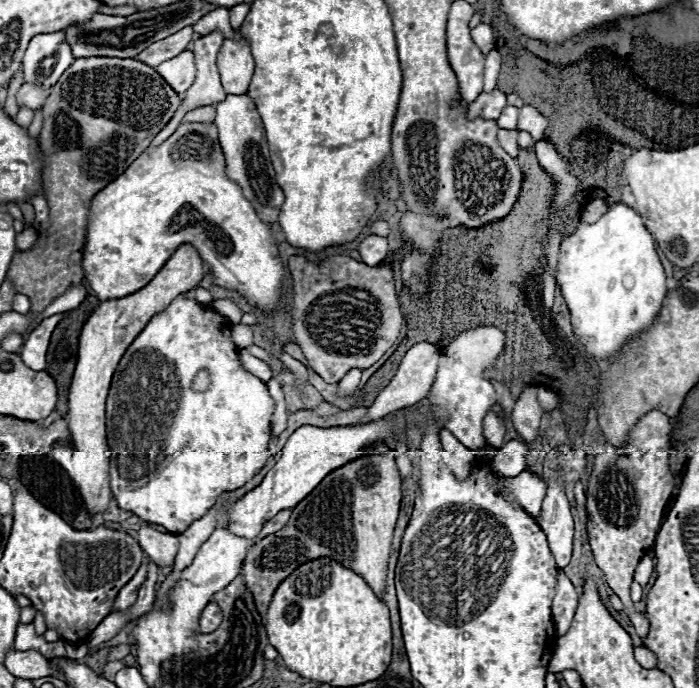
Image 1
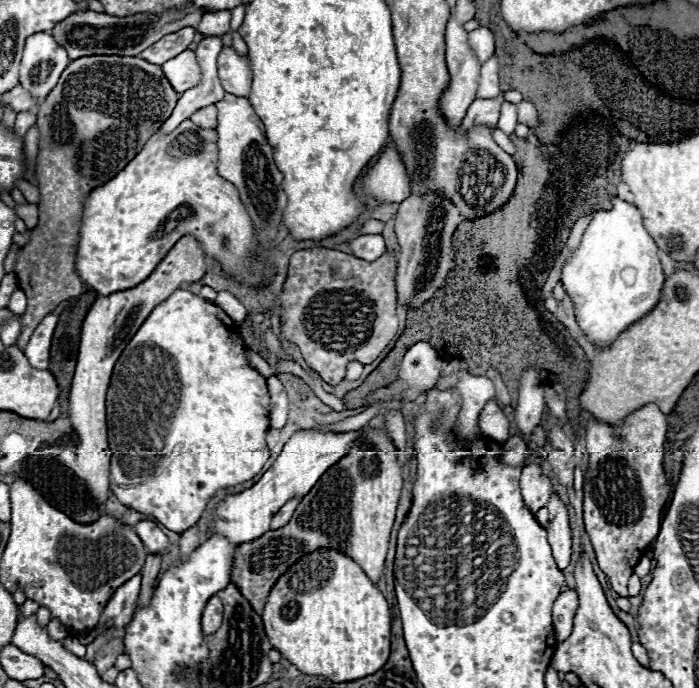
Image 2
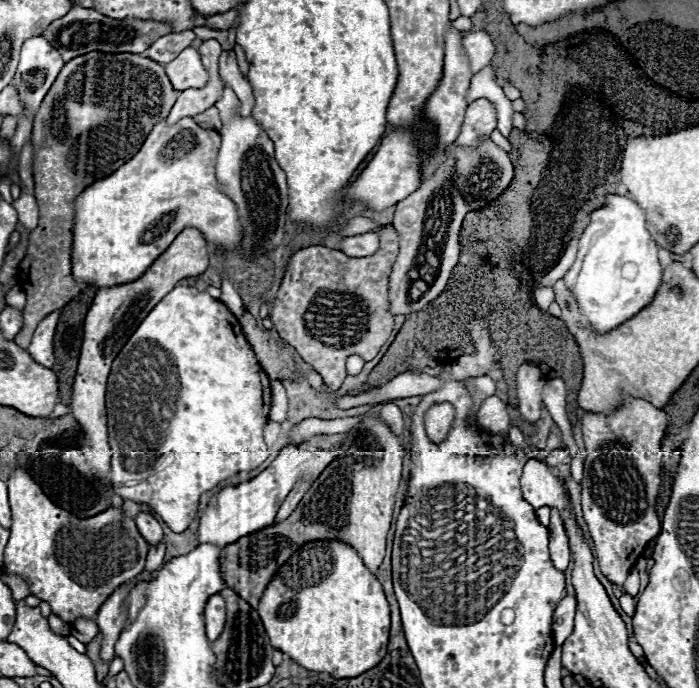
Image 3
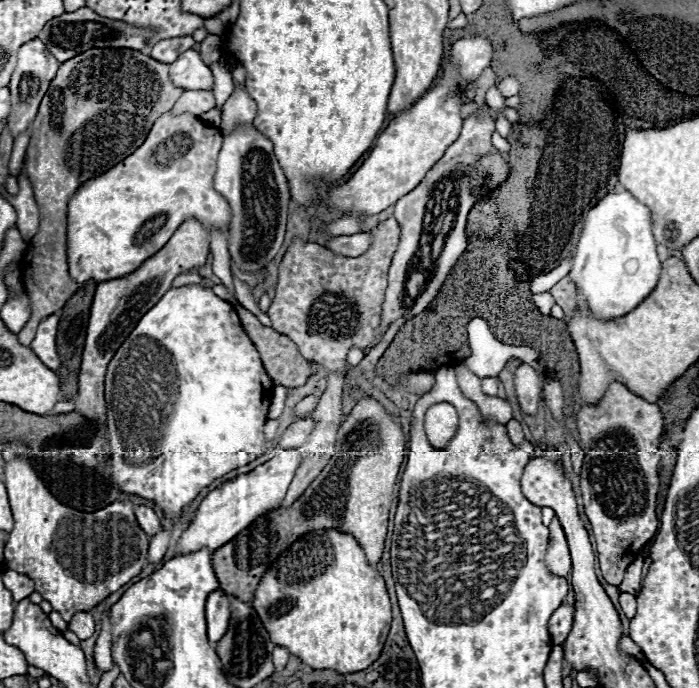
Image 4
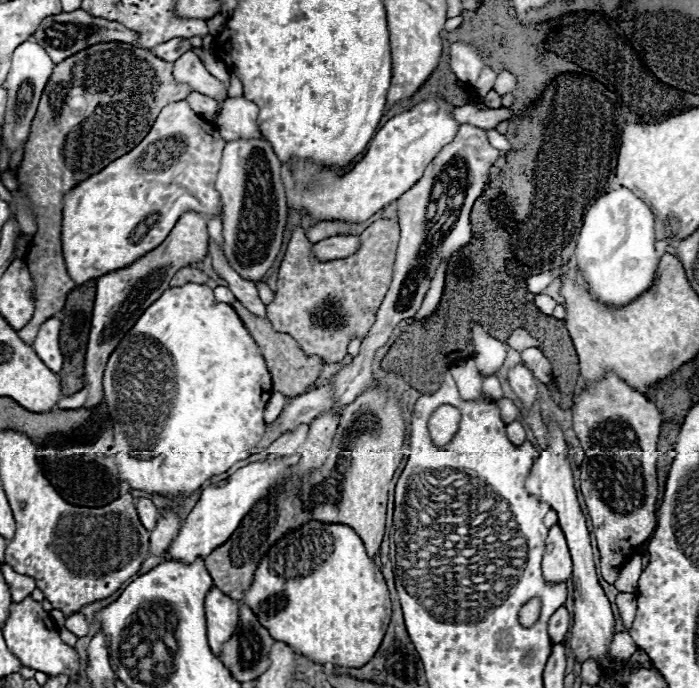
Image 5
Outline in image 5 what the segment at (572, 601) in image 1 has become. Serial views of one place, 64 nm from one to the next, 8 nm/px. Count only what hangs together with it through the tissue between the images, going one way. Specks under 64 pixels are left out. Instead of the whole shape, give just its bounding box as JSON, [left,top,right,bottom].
[548,606,570,644]

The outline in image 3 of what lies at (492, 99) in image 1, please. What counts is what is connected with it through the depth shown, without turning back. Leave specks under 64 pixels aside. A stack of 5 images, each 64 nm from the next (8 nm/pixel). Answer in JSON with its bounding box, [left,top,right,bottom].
[452,98,496,148]

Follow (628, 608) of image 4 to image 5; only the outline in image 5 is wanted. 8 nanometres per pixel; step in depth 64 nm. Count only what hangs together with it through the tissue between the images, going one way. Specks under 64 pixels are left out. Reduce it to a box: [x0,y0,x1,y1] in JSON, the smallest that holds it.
[616,592,636,628]

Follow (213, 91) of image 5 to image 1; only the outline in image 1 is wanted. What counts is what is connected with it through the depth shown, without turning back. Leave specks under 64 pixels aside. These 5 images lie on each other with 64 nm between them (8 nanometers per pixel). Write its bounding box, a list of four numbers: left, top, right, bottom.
[156,50,196,94]

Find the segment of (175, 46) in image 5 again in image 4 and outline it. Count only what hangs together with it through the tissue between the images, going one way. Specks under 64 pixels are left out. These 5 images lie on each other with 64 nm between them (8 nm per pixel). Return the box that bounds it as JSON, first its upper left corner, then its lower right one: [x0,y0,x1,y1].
[150,36,194,64]

